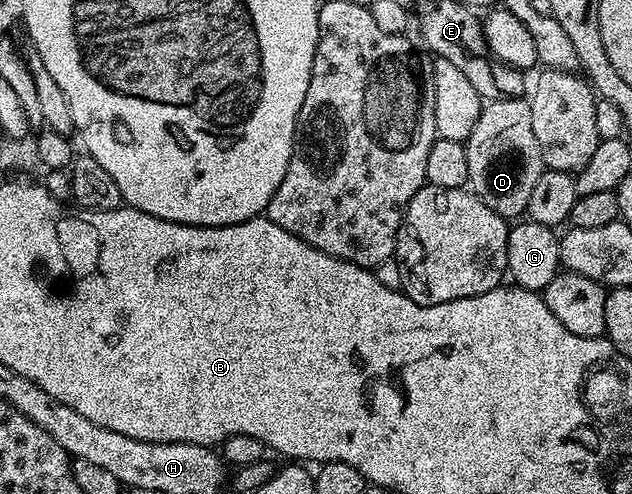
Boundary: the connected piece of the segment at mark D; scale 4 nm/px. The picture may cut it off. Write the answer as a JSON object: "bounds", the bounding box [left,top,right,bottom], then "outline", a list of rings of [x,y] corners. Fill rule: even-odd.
{"bounds":[466,97,546,220],"outline":[[[527,97],[494,98],[481,105],[478,124],[474,124],[474,132],[470,132],[466,143],[466,164],[472,193],[490,209],[506,220],[519,219],[527,211],[532,189],[546,169],[542,148],[538,148],[538,139],[534,136]]]}

